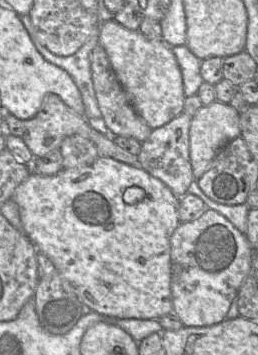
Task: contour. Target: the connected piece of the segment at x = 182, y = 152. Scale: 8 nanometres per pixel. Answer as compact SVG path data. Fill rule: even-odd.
M182 112L163 126L152 129L137 154L139 166L160 179L179 198L188 193L188 187L194 179L189 153L191 119L191 116Z

